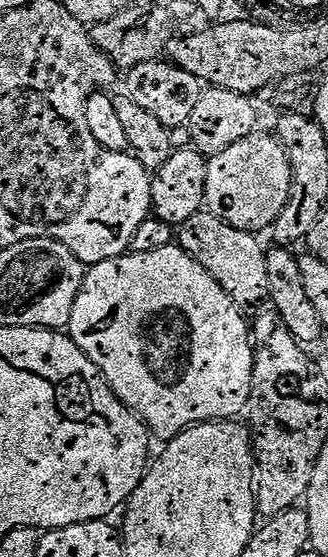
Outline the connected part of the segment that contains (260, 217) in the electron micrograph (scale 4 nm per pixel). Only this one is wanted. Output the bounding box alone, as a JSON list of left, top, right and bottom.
[205,137,293,232]

